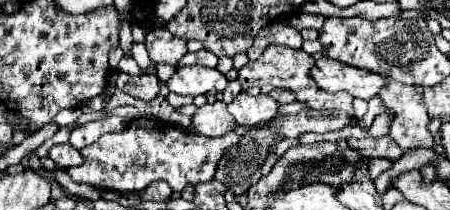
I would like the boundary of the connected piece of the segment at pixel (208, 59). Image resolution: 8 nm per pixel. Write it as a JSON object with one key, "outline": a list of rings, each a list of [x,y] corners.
{"outline":[[[199,50],[199,52],[195,52],[195,54],[185,54],[179,64],[187,64],[187,66],[201,64],[201,66],[217,68],[217,56],[215,56],[213,52],[209,52],[209,50]]]}

